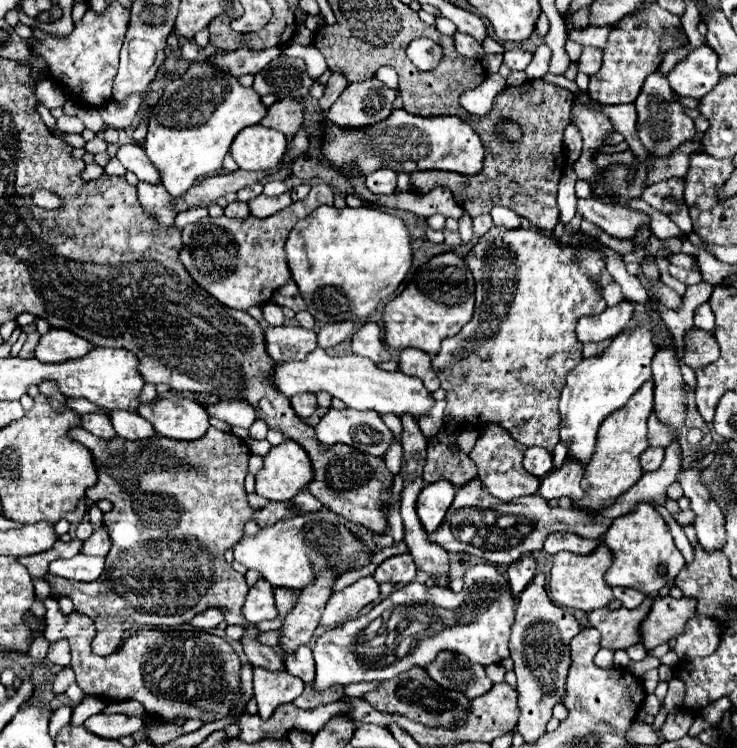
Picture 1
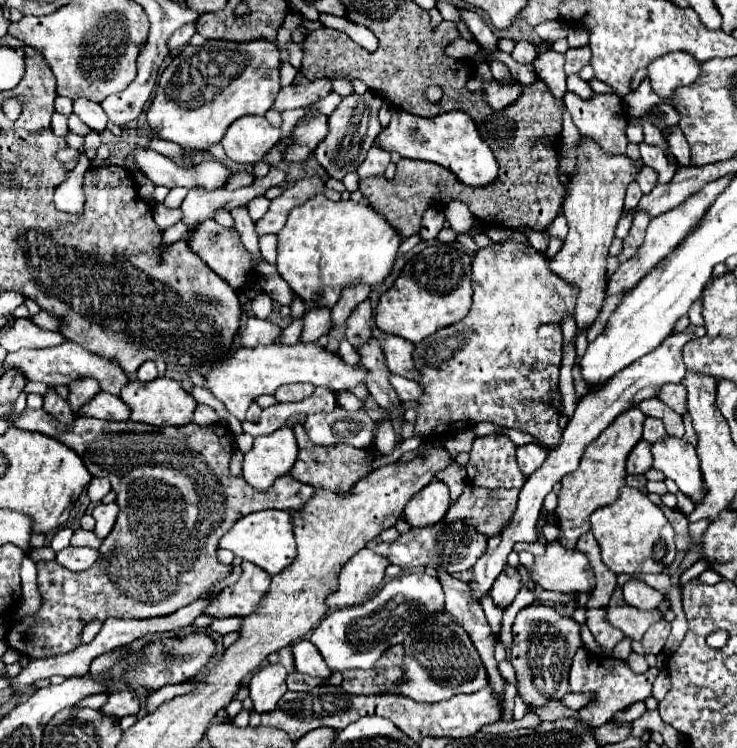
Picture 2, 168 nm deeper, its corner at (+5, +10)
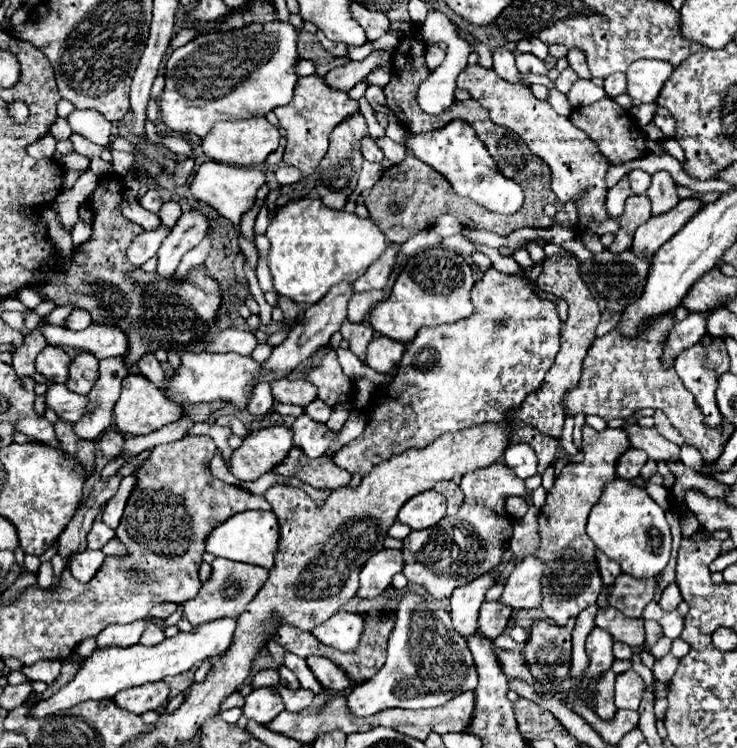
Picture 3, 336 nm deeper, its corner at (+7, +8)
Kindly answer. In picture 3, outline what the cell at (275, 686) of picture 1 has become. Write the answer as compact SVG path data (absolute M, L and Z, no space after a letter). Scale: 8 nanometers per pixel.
M275 686L255 688L245 698L245 706L243 706L243 714L259 724L271 722L283 710L285 710L285 704L279 694L279 688L275 688Z

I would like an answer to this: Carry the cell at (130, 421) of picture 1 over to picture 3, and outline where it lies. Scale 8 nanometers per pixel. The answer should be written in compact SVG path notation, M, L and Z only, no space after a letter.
M53 384L47 394L47 406L57 412L59 418L67 422L77 422L81 416L85 416L85 400L87 396L79 396L71 392L65 384Z

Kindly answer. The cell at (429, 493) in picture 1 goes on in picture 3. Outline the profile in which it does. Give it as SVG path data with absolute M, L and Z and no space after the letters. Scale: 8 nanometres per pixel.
M435 490L413 496L399 510L399 522L407 524L413 530L423 530L435 526L445 516L445 496Z

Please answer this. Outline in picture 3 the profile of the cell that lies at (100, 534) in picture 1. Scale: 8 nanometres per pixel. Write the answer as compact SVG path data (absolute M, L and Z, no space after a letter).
M133 476L123 478L117 494L109 500L109 504L105 504L105 508L103 508L103 512L101 512L101 520L103 520L105 524L109 524L109 528L117 528L117 524L119 524L119 520L121 520L121 516L123 516L125 502L127 502L133 486L135 486L135 478L133 478Z

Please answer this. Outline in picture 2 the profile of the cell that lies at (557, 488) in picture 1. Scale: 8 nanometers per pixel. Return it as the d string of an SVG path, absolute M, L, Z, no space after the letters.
M689 326L685 332L675 332L671 336L667 336L661 346L657 346L651 354L647 354L647 358L639 358L639 362L633 362L631 366L627 366L625 370L621 370L619 374L615 374L615 378L611 378L611 382L605 382L603 386L591 390L591 394L585 394L575 412L573 418L569 420L569 426L565 428L563 436L561 436L561 444L555 446L553 450L549 450L547 460L543 462L543 466L531 474L531 478L527 478L527 484L521 488L519 494L519 502L517 502L517 510L509 522L507 528L503 528L497 536L489 538L489 548L487 554L483 554L483 558L479 558L479 562L473 566L473 576L467 582L471 598L481 602L483 596L487 596L487 592L491 590L495 578L503 572L503 568L507 566L507 556L513 550L513 546L517 542L535 542L537 540L537 532L535 532L535 524L537 524L537 514L541 512L543 500L545 496L553 490L553 486L569 472L573 472L579 466L579 460L583 456L583 450L587 448L589 442L593 442L601 430L605 426L609 426L619 414L623 414L625 410L629 410L631 406L637 406L641 400L647 398L655 398L659 392L659 386L667 384L667 382L681 382L685 376L685 364L683 364L683 346L693 340L703 336L703 328L701 326Z

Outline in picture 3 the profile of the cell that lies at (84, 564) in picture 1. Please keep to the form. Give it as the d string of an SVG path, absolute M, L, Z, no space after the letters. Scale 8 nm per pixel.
M85 550L85 552L79 552L77 556L73 556L73 560L69 560L67 564L67 570L79 580L79 582L89 582L97 568L101 566L105 554L101 550Z

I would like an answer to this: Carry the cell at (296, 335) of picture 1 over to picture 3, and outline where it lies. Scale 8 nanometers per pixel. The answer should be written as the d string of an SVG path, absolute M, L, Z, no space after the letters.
M229 328L219 332L207 346L207 352L237 352L237 354L251 354L257 346L257 338L253 332Z

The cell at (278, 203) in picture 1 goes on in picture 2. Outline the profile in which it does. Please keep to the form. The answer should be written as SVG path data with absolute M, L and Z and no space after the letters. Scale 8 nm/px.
M259 196L247 206L247 210L249 210L249 216L251 216L253 224L257 224L265 216L265 212L269 210L269 200L265 196Z

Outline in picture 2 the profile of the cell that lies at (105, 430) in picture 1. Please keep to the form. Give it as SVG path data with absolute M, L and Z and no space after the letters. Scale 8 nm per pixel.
M79 378L69 384L69 404L71 408L81 406L87 398L93 398L99 392L99 382L95 378Z

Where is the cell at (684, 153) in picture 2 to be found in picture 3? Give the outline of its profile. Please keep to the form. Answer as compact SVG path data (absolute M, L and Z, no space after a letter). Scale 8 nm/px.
M661 106L657 108L657 114L655 114L653 122L657 124L657 128L659 128L669 140L675 138L675 120L673 120L673 116L671 116L665 108L661 108Z

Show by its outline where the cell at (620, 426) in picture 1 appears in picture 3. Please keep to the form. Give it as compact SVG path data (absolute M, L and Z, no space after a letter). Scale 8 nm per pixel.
M583 426L583 462L565 466L557 476L551 492L547 494L545 506L539 510L539 536L541 548L537 550L537 558L547 564L543 576L543 604L547 618L565 626L569 618L575 618L581 610L597 602L599 592L603 590L601 576L597 574L595 562L595 544L589 540L585 532L585 522L591 508L601 498L605 484L617 480L615 468L617 458L629 448L629 438L623 428L605 428L603 432L595 432L593 428Z

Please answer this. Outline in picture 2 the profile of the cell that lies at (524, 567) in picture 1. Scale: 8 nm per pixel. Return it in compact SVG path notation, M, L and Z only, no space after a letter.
M507 566L507 570L503 570L503 574L499 574L499 578L495 580L495 584L491 588L491 598L493 598L495 606L507 608L515 600L519 588L521 588L519 572Z

